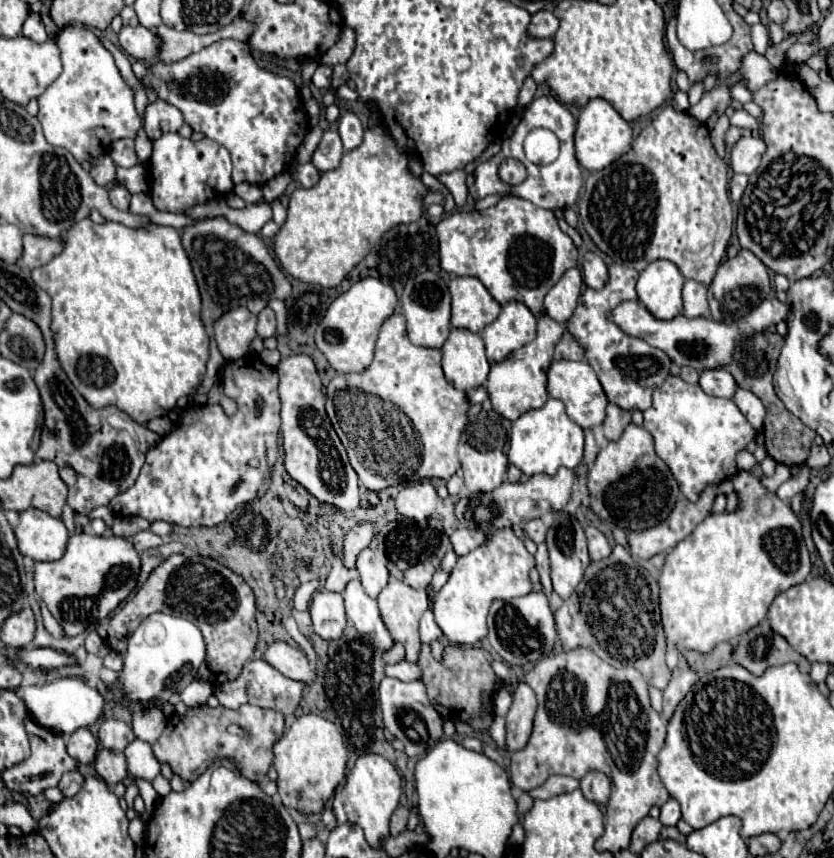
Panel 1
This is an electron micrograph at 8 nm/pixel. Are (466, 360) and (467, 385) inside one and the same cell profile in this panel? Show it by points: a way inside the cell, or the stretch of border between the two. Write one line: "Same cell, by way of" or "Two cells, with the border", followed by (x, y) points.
Same cell, by way of (469, 373)

